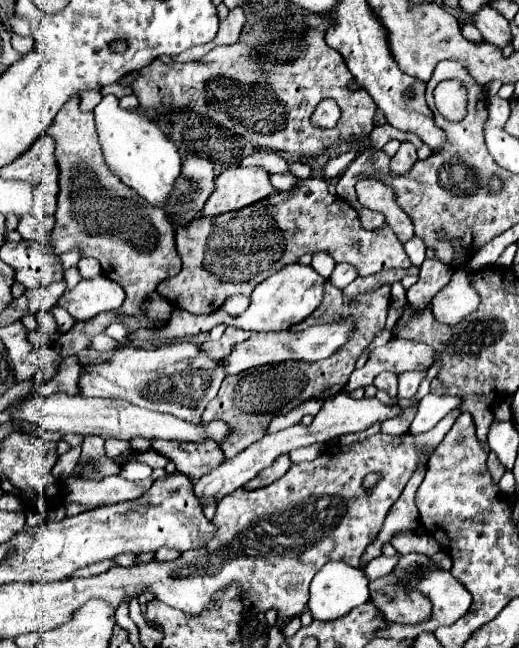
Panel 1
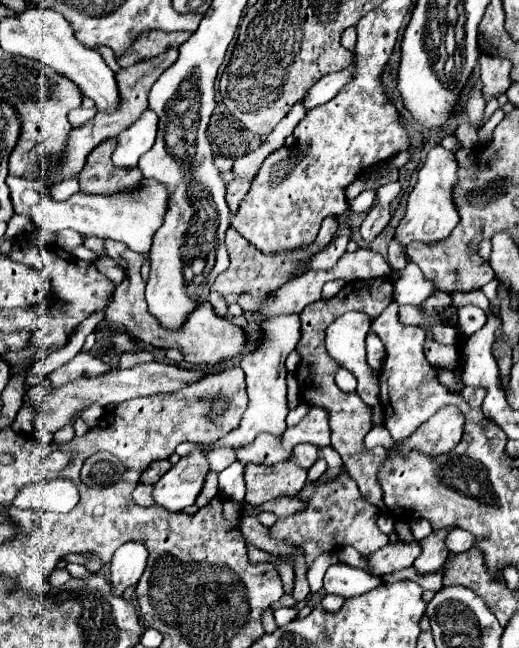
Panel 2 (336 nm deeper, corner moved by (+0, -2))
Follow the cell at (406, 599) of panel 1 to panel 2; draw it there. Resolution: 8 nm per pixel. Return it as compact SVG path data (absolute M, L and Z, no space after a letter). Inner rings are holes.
M448 527L448 529L442 529L440 533L430 533L428 537L424 537L420 541L420 547L422 547L422 553L420 557L414 561L414 569L420 571L420 573L430 573L430 571L438 571L446 559L448 559L448 547L444 545L444 539L446 535L452 531L454 527Z

